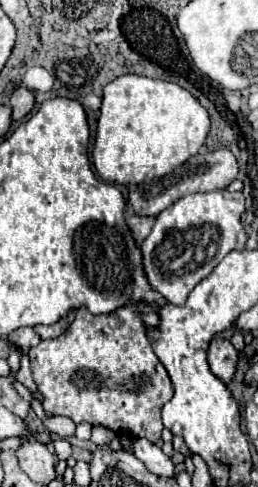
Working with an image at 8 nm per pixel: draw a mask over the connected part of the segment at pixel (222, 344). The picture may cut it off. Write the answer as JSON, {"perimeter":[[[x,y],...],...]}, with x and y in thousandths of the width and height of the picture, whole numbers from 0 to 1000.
{"perimeter":[[[822,696],[814,713],[806,713],[806,745],[814,745],[814,762],[860,778],[876,791],[899,782],[907,766],[915,766],[915,745],[922,745],[930,725],[907,717],[907,708],[884,696]]]}

